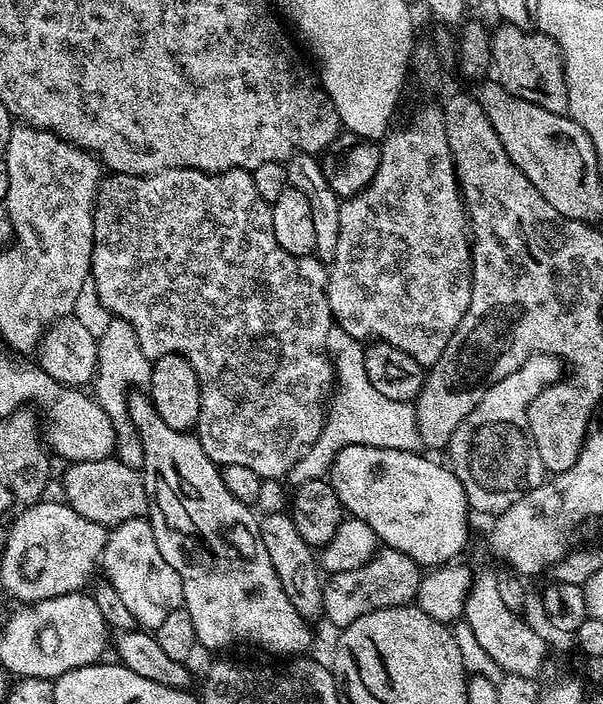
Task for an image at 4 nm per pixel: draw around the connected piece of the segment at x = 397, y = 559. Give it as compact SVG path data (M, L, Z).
M385 547L377 551L358 570L333 572L323 581L323 615L328 615L337 629L344 629L347 624L362 618L362 614L370 614L383 608L402 608L411 605L420 590L422 579L421 565L414 558L402 554L398 550Z

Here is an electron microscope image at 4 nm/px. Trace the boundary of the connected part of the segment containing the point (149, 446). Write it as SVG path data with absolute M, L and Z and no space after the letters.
M136 390L129 395L128 413L132 419L132 424L136 427L137 434L140 435L144 450L142 475L150 497L151 507L154 509L154 516L155 512L157 516L157 520L154 520L154 538L158 542L158 550L162 554L162 558L166 558L166 562L170 562L170 566L174 566L174 570L182 578L182 590L184 591L183 607L188 609L190 619L194 622L194 634L196 635L197 645L203 649L228 648L231 644L261 644L268 652L281 652L284 658L292 658L297 654L307 653L304 651L312 644L312 632L308 629L308 626L310 626L309 621L300 616L298 610L292 605L282 582L279 581L275 574L270 554L267 553L266 546L260 537L260 520L257 514L255 516L252 513L253 509L249 505L242 503L238 498L234 498L234 494L230 494L230 490L226 490L226 482L221 469L208 457L206 450L202 450L200 437L191 431L179 432L178 430L173 430L171 426L166 426L166 422L162 422L162 418L158 418L158 410L153 406L152 397L147 391Z

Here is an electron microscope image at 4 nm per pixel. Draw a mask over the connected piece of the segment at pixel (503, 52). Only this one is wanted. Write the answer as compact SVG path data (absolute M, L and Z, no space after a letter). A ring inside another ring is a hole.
M505 23L492 34L493 67L498 81L508 92L542 106L550 112L565 114L569 108L569 88L565 78L564 55L554 37L539 30Z

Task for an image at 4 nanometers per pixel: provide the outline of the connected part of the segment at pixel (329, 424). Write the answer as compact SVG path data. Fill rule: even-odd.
M334 324L326 336L326 346L338 387L329 401L322 434L292 465L288 476L295 485L325 479L331 471L334 458L346 445L362 443L396 449L396 424L402 422L404 408L411 404L409 401L388 398L374 388L366 373L363 343L338 324Z

